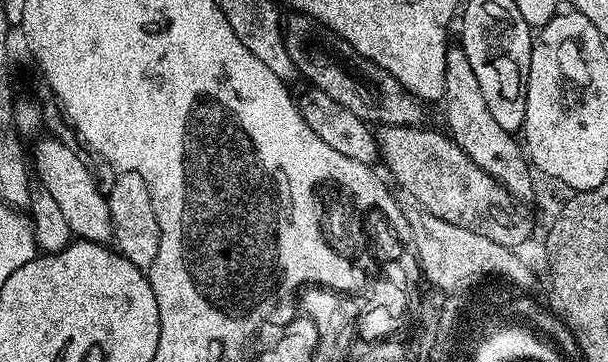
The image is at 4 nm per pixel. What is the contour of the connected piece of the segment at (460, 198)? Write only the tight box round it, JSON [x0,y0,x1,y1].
[376,125,534,249]

